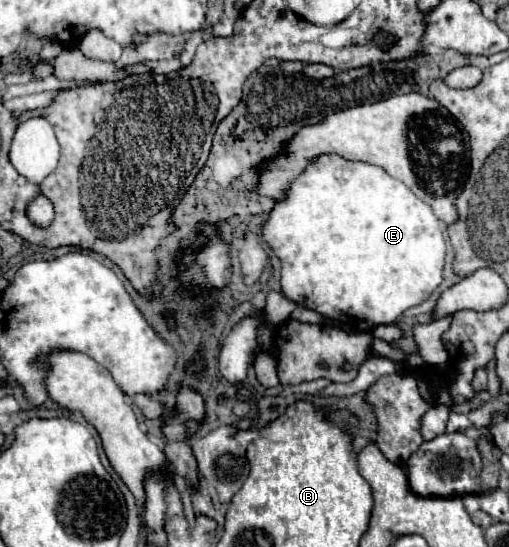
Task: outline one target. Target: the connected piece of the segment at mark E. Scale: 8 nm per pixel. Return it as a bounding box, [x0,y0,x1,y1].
[264,155,446,331]

